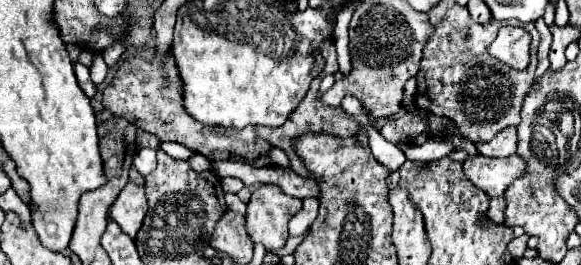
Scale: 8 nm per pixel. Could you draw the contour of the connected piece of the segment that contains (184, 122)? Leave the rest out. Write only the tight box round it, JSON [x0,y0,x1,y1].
[102,48,270,166]

